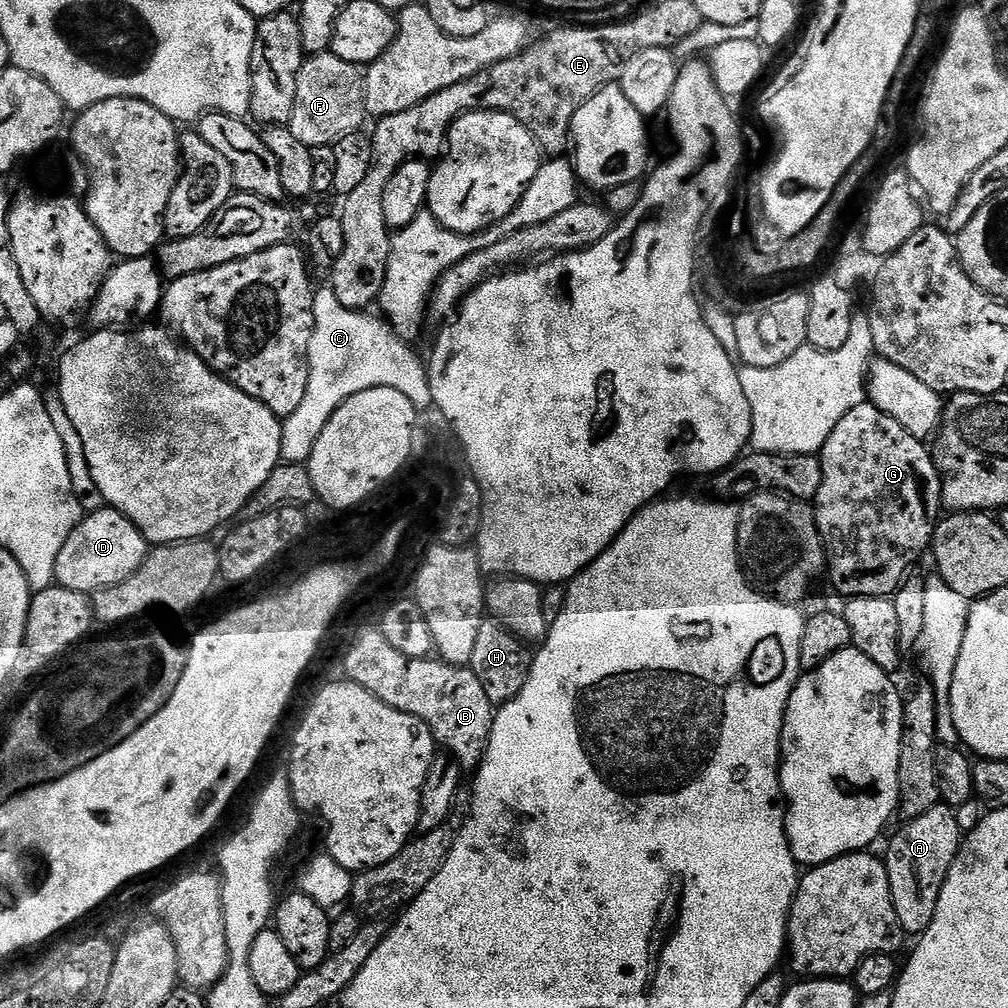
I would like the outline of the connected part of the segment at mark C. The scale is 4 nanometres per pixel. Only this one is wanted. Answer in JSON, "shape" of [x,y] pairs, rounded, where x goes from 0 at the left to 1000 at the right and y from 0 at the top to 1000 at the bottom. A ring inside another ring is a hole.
{"shape":[[[327,284],[314,285],[310,295],[310,311],[313,318],[310,334],[306,340],[306,382],[304,383],[304,395],[300,395],[296,407],[292,411],[281,414],[280,417],[280,446],[279,457],[283,460],[305,461],[308,450],[312,446],[312,438],[315,438],[315,431],[323,424],[323,419],[351,391],[359,391],[359,387],[368,385],[386,385],[395,387],[407,395],[407,399],[415,407],[430,404],[429,388],[427,387],[427,375],[420,356],[417,357],[408,349],[406,342],[401,340],[397,333],[383,319],[372,317],[365,313],[364,309],[344,306],[335,300],[335,292]]]}

